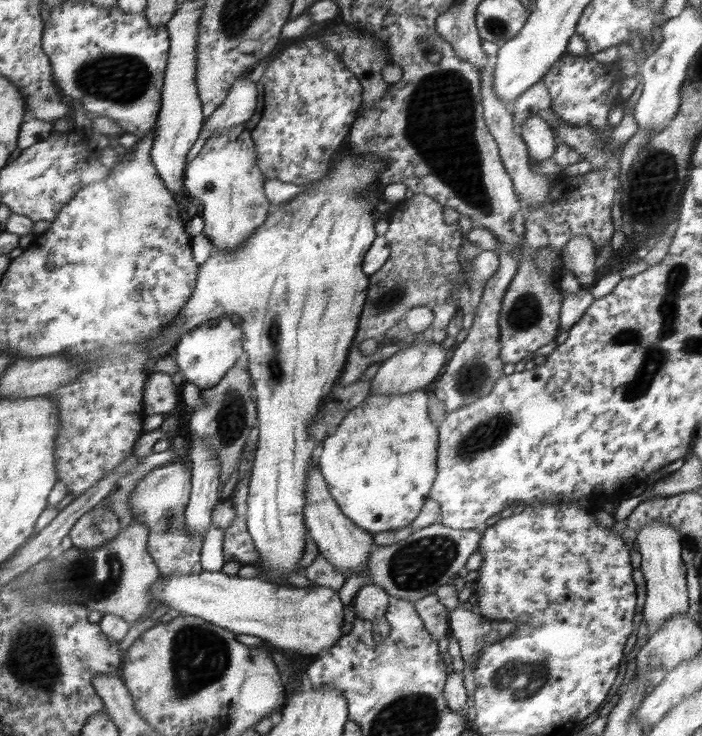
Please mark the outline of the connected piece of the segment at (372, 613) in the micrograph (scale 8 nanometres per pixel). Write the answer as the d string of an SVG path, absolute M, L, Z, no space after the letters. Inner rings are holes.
M378 585L362 587L352 601L352 612L358 619L370 620L382 618L388 610L390 595Z

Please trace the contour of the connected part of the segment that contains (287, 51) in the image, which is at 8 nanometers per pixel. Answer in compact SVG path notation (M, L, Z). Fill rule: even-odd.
M310 39L287 46L278 58L272 58L264 74L257 82L259 95L254 114L244 123L253 131L257 143L258 164L267 179L281 180L285 183L305 185L324 178L330 162L342 142L346 140L354 120L363 106L363 85L345 67L345 64L332 52L324 40Z

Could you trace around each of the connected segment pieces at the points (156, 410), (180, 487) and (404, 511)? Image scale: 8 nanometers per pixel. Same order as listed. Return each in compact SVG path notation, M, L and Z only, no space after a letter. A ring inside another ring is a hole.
M164 372L150 374L150 379L146 380L145 391L145 414L164 415L176 406L176 388L172 384L172 376Z
M170 461L153 468L142 482L136 486L136 491L130 499L136 519L145 522L149 529L148 549L167 575L200 574L203 571L201 552L204 544L204 534L193 536L185 520L185 510L190 495L190 470L186 466Z
M419 389L415 392L406 394L374 394L370 393L361 401L354 411L348 412L343 422L338 426L330 436L321 441L322 454L319 458L319 464L322 476L328 486L328 491L340 510L356 525L358 528L367 531L370 534L378 534L386 531L398 530L399 528L410 527L413 520L421 512L421 508L429 500L432 482L436 478L436 448L438 448L438 426L428 418L428 396L425 390Z

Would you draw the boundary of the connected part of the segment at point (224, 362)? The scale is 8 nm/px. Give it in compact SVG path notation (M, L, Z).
M228 317L221 318L214 323L202 324L194 327L186 335L182 335L175 345L176 364L179 372L184 374L185 383L197 384L200 390L214 388L229 370L243 356L243 330L241 324L234 324Z

